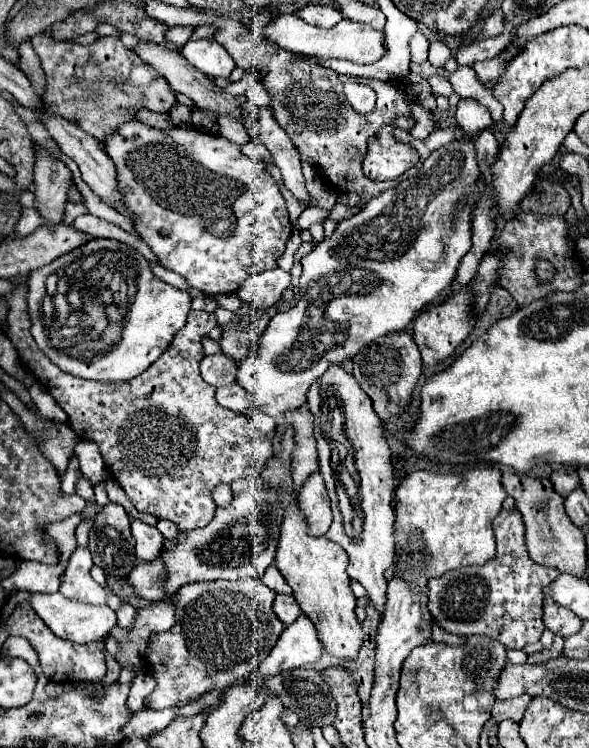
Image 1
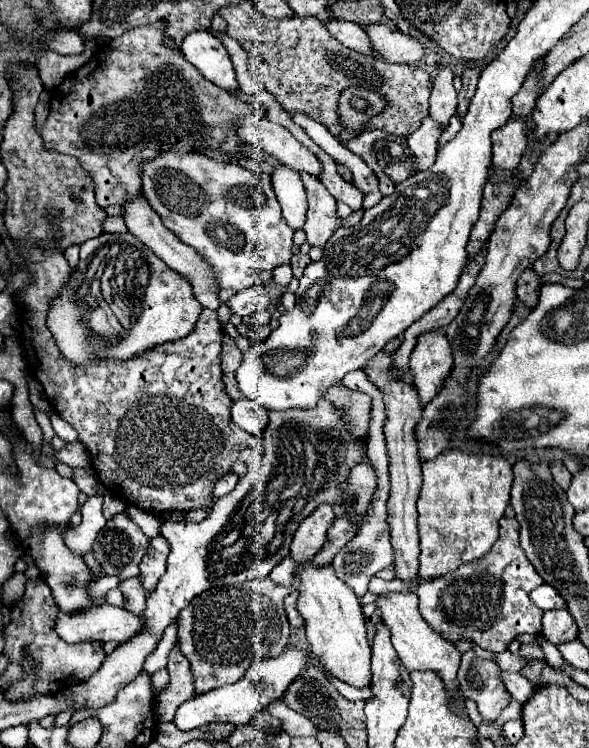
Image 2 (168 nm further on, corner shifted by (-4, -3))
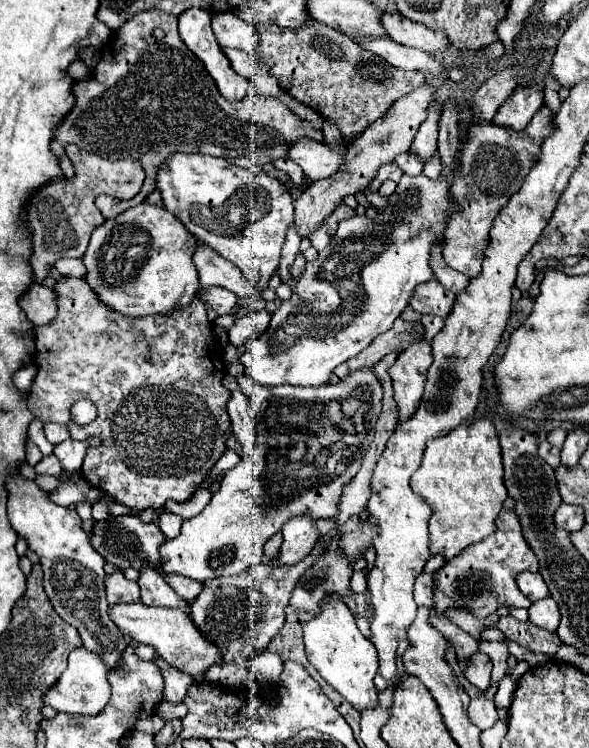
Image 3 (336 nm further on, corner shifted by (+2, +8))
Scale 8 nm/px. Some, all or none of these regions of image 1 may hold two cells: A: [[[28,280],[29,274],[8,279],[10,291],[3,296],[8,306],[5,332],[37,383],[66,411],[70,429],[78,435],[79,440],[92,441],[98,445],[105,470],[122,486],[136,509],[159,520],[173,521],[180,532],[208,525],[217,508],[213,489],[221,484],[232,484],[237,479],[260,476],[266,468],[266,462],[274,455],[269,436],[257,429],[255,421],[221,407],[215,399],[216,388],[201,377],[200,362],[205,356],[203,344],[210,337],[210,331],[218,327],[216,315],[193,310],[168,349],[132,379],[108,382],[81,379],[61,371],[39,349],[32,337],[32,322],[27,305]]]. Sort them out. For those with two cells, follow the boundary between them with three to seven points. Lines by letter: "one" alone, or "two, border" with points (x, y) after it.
A: one

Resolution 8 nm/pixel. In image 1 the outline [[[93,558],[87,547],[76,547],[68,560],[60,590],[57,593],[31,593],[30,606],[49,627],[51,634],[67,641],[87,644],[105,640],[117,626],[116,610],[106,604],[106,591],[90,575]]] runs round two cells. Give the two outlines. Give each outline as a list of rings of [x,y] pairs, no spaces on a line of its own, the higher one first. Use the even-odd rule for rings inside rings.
[[[76,547],[68,560],[59,593],[64,597],[87,603],[87,605],[105,605],[106,591],[90,575],[93,558],[87,547]]]
[[[59,592],[52,594],[31,593],[29,602],[32,609],[49,627],[51,634],[70,642],[87,644],[91,641],[105,640],[111,634],[112,628],[117,626],[116,610],[107,604],[87,605],[81,601],[68,599]]]

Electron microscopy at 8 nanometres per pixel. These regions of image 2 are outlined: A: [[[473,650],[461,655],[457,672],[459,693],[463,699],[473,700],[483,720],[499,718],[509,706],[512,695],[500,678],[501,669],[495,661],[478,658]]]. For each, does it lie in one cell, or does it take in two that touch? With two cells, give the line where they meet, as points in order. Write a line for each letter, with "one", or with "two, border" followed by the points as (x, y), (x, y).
A: one

